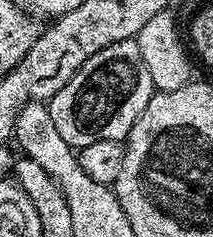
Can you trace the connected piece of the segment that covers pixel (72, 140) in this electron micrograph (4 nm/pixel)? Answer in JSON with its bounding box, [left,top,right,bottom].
[47,39,152,150]

